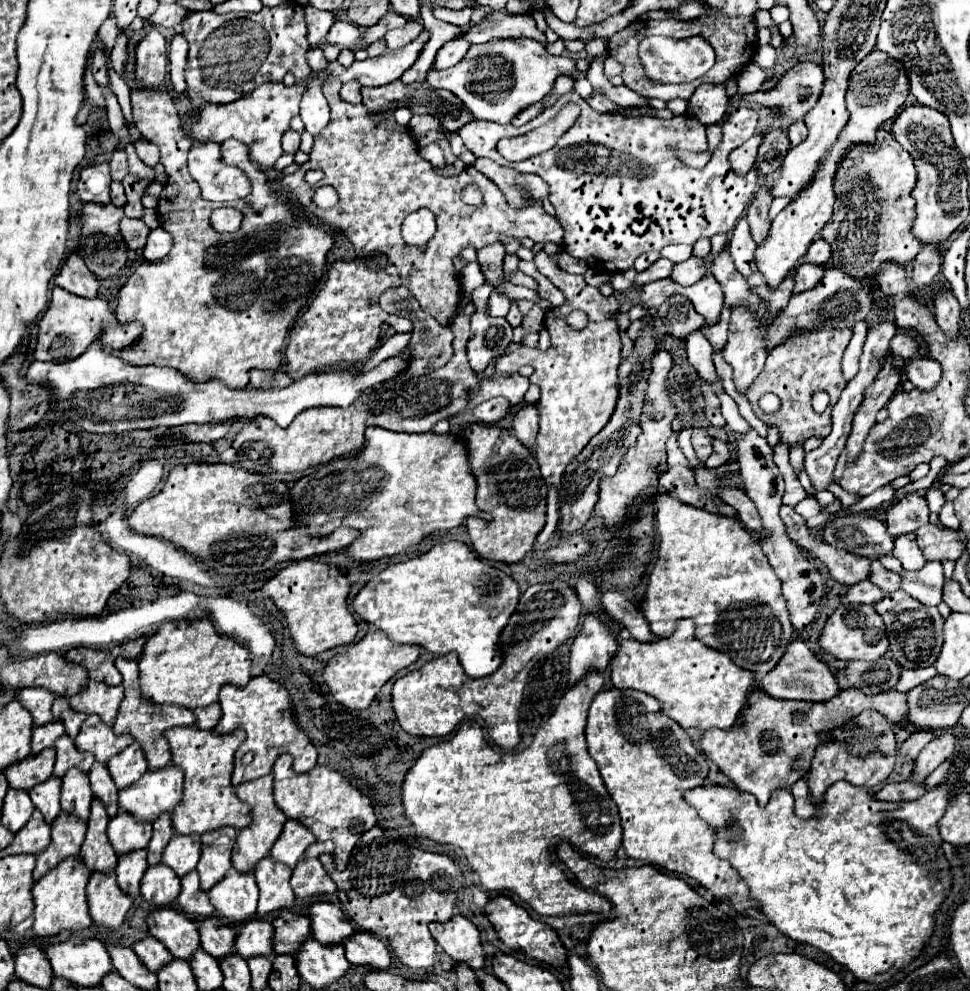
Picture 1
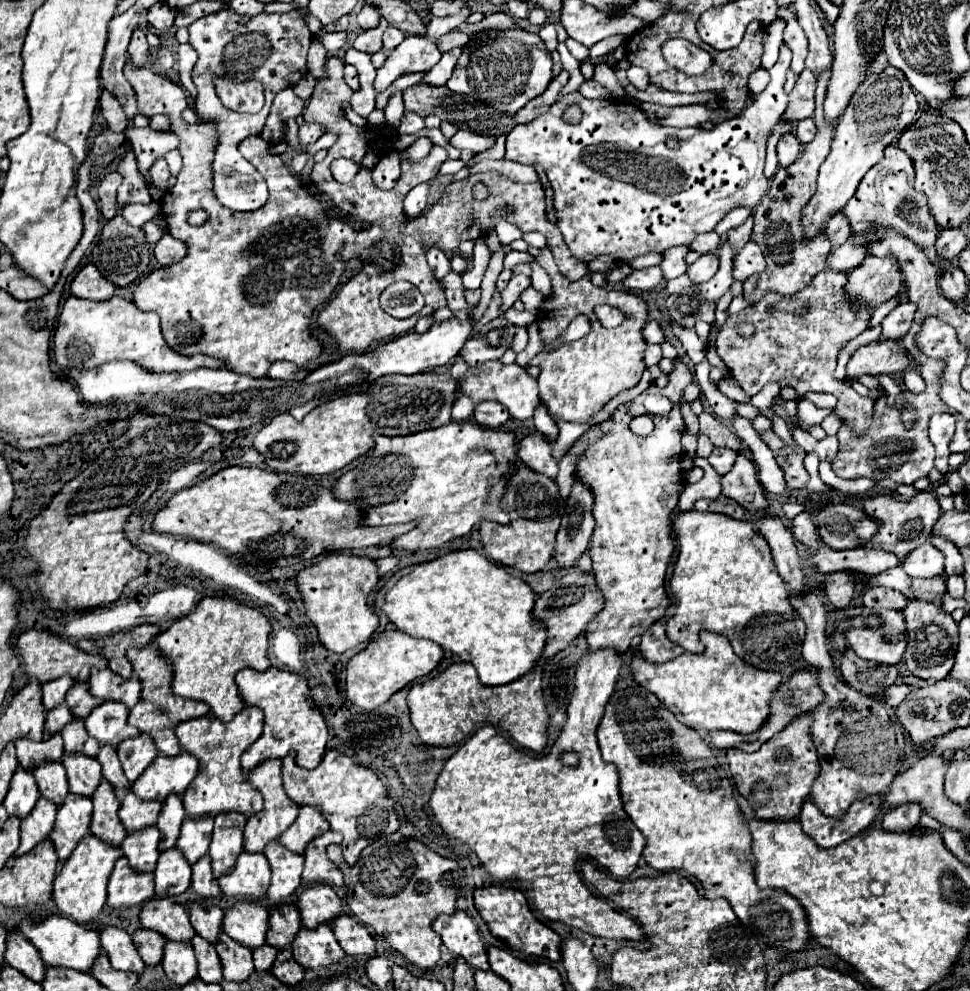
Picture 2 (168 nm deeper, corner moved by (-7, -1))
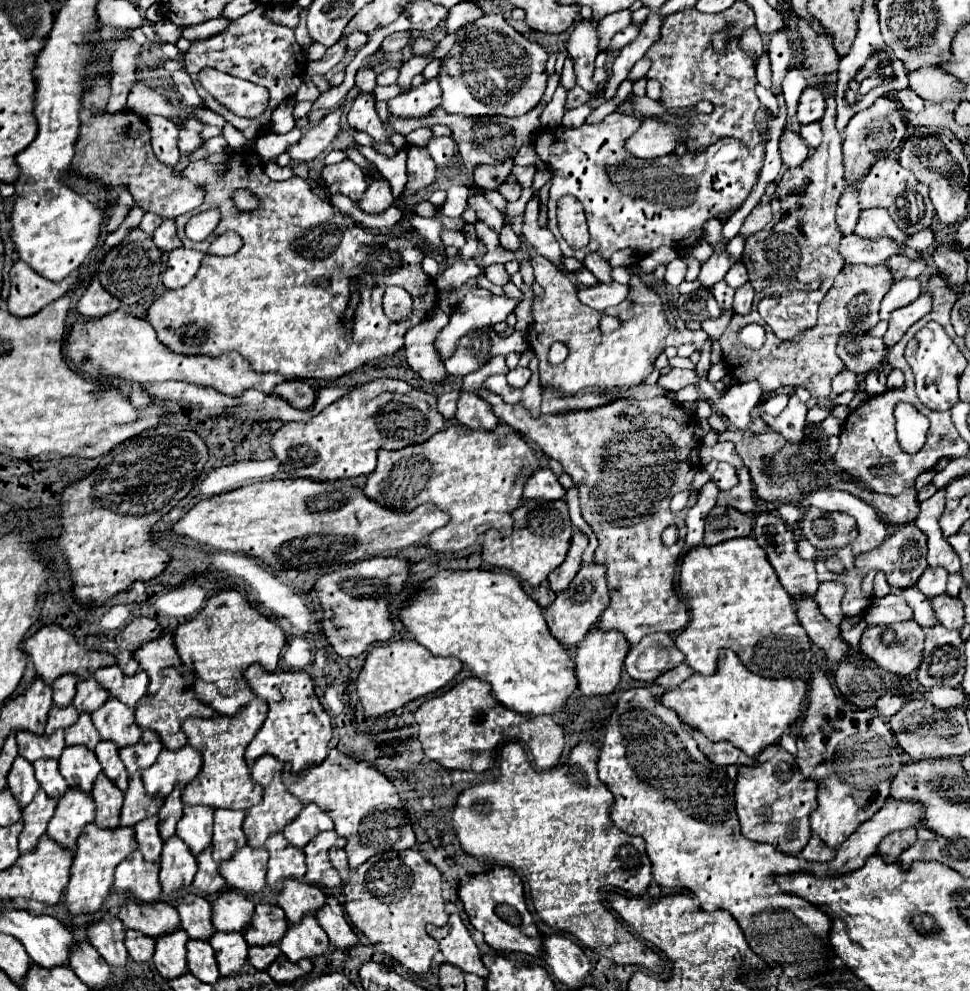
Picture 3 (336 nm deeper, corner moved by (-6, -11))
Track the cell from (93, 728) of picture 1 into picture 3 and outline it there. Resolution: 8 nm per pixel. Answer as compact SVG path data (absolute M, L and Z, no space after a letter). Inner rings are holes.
M113 696L91 716L101 740L111 740L119 748L135 744L141 738L141 728L135 724L135 710Z

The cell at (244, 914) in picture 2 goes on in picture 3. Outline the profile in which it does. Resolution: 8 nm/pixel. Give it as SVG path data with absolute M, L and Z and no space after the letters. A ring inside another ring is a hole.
M231 890L221 892L211 904L215 930L243 932L253 916L253 910L255 910L255 904L247 896Z

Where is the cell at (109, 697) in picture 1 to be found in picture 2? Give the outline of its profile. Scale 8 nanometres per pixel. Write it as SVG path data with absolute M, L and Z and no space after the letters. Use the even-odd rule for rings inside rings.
M94 668L90 674L90 694L100 698L100 700L114 700L114 702L122 702L124 706L132 708L136 706L136 702L140 700L140 682L138 678L120 678L118 674L114 674L110 668L98 670Z

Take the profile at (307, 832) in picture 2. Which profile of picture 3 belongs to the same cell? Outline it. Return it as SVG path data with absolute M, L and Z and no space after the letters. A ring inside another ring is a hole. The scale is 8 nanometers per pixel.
M305 804L299 816L291 824L287 824L287 828L283 828L283 834L297 848L305 848L313 836L331 828L333 820L317 804Z

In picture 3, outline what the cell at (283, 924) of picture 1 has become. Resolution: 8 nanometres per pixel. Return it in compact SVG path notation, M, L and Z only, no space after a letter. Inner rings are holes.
M259 902L255 908L255 918L247 932L243 932L249 946L263 946L263 944L277 944L283 934L287 932L287 918L279 906L269 902Z

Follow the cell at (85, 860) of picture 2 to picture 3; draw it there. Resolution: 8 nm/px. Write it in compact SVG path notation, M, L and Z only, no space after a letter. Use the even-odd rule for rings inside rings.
M87 824L77 840L77 852L71 866L71 880L67 888L67 908L71 914L93 914L101 910L113 880L115 866L125 860L133 850L135 844L135 830L133 828L95 828L95 824Z

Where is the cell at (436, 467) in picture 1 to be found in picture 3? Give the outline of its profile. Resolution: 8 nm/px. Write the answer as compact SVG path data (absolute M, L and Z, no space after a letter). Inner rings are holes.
M505 422L497 424L495 430L473 430L461 424L449 426L435 436L431 436L423 444L413 444L403 450L379 450L377 468L373 474L369 474L369 480L365 484L365 494L387 506L395 508L399 512L409 512L425 502L433 502L443 512L451 516L451 522L443 526L441 530L435 530L429 536L427 546L435 552L449 552L449 550L465 550L471 546L477 536L487 532L489 528L497 528L503 534L511 534L511 512L521 504L523 494L523 482L531 472L539 468L539 460L535 452L527 446L527 442Z

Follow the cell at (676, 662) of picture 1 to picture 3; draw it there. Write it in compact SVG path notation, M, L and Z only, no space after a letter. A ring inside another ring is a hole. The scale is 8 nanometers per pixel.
M721 650L719 668L713 676L693 674L689 680L669 690L661 702L675 710L679 718L703 732L713 742L731 742L747 756L757 758L763 748L777 744L781 736L801 718L807 698L807 680L771 680L747 670L733 650Z

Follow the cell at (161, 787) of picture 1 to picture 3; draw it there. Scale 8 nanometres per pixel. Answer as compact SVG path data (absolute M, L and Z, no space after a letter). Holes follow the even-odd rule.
M189 744L181 750L167 750L159 754L157 762L151 768L143 770L143 784L149 794L167 796L173 786L191 782L201 770L201 754Z

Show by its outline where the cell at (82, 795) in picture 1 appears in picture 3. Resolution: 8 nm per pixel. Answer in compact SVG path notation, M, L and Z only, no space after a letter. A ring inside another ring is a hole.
M65 748L59 758L59 770L69 786L91 792L93 780L101 772L101 764L95 752L87 752L87 748Z

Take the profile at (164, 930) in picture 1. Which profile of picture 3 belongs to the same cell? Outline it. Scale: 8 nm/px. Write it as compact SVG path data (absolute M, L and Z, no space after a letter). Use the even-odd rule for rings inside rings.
M125 900L117 916L125 924L125 928L139 930L153 938L159 938L169 928L179 926L177 910L161 900L155 904L139 904L139 900Z

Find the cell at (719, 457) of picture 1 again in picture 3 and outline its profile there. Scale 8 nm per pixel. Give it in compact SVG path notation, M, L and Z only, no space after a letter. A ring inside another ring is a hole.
M721 462L713 474L713 482L717 484L719 490L729 490L739 482L739 478L735 476L735 468L731 468L731 464Z

